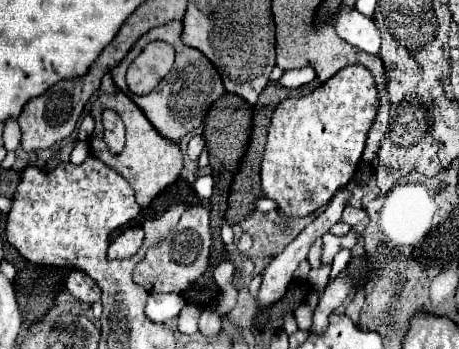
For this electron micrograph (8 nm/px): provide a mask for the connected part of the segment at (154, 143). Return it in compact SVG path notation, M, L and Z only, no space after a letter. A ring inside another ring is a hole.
M105 74L103 76L103 82L101 82L101 88L99 88L99 96L97 100L93 102L93 108L91 108L91 116L95 118L95 132L93 132L93 140L91 140L91 150L93 150L93 156L99 158L101 162L105 162L107 166L111 166L115 172L119 172L127 182L131 182L131 188L135 190L135 200L137 204L141 206L147 206L165 186L173 184L177 178L179 178L179 172L181 172L181 164L183 164L183 156L181 156L181 150L179 150L179 144L173 142L173 140L167 140L165 136L161 136L153 126L151 122L147 120L147 116L139 110L139 106L135 106L135 102L125 96L113 82L111 74ZM105 110L113 110L121 116L123 124L125 124L125 130L127 130L127 142L125 142L125 148L119 152L119 154L113 154L105 140L103 140L103 122L101 122L101 116Z

